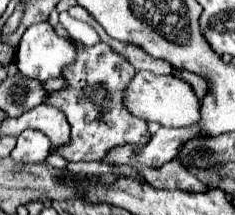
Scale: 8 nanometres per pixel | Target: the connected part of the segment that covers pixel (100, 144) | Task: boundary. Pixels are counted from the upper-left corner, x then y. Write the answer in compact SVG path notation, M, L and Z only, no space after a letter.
M97 43L93 47L77 45L77 57L67 71L67 89L55 91L45 103L59 107L69 125L71 125L71 143L53 153L63 155L67 161L93 161L103 159L107 151L121 147L121 145L135 145L143 147L151 133L147 131L147 123L143 119L133 117L123 105L123 91L127 89L129 81L133 79L135 69L127 59L121 59L111 47L105 43Z

